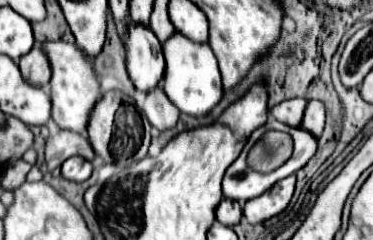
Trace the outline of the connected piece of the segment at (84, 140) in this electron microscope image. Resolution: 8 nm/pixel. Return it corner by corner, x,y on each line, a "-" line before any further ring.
60,129
58,133
54,133
54,135
50,135
46,139
46,163
48,163
48,171
60,167
72,155
84,157
88,161
94,159
94,151
90,147
88,137
84,137
80,133
74,133
74,131

